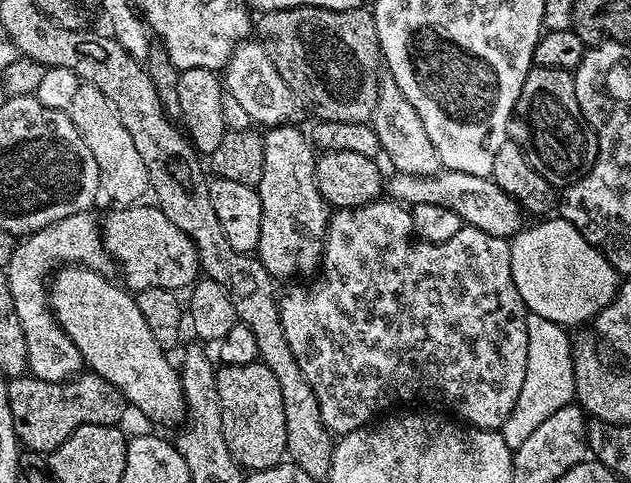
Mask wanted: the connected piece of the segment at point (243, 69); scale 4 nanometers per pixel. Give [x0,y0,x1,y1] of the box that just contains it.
[223,39,299,129]

